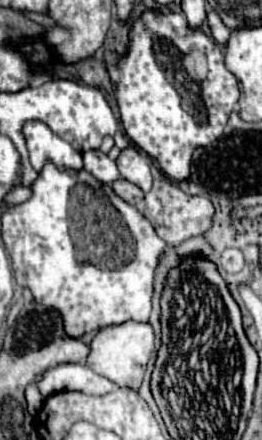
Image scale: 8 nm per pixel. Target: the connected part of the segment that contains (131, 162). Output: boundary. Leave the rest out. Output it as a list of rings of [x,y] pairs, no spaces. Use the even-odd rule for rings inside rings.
[[[126,147],[120,151],[116,159],[118,171],[124,179],[138,185],[142,191],[150,191],[152,187],[152,173],[150,173],[150,159],[142,155],[136,147]]]

